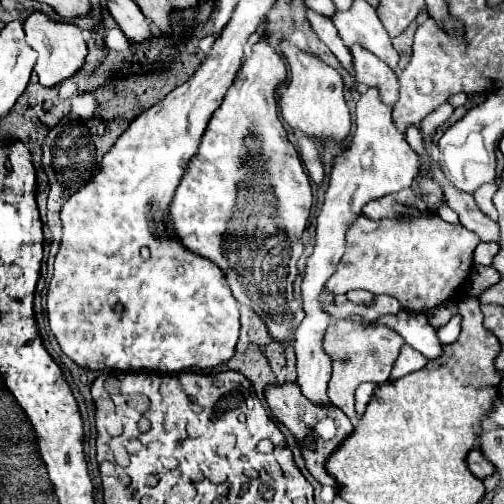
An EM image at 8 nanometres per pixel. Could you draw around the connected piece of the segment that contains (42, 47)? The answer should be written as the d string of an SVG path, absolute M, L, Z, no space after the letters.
M35 10L29 14L29 18L25 20L25 34L27 34L29 44L37 50L35 72L43 86L55 86L55 84L67 80L69 76L73 76L81 68L81 64L87 56L87 44L85 44L83 30L79 26L75 26L73 22L53 20L49 14L45 14L41 10Z

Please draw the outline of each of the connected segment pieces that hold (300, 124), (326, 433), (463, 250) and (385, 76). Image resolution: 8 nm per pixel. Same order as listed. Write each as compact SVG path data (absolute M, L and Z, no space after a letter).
M279 38L275 42L275 48L279 50L279 54L285 58L289 66L287 82L279 92L279 108L283 112L285 122L291 128L299 128L307 136L341 142L349 134L351 120L349 120L349 108L345 104L345 96L343 96L345 84L339 72L331 68L327 62L323 62L323 58L309 54L305 50L299 50L287 38Z
M283 382L283 384L267 384L265 390L265 400L267 406L271 410L271 416L275 420L279 420L285 428L289 428L289 432L295 436L301 452L303 452L303 460L305 466L309 470L309 474L327 486L333 486L333 480L329 480L329 476L325 476L325 456L329 456L329 452L333 452L333 448L337 448L337 444L341 444L341 440L345 440L345 436L349 436L349 432L353 430L351 420L343 414L341 408L337 408L335 404L315 404L311 400L307 400L307 396L301 392L299 382Z
M359 214L347 230L347 250L335 274L327 280L327 290L335 296L349 290L387 294L397 298L403 310L427 314L461 292L477 244L479 236L475 232L461 224L443 222L439 216L405 214L393 220L371 220Z
M361 44L351 46L351 58L353 58L355 82L365 84L369 88L377 88L383 104L389 104L389 108L395 108L399 100L399 90L401 90L397 74L373 52L361 48Z

